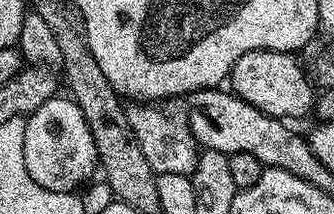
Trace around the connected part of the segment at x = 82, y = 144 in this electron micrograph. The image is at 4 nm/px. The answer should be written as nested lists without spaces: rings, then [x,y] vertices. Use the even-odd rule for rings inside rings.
[[[50,98],[25,119],[24,165],[28,168],[28,176],[32,176],[40,188],[69,194],[77,191],[77,186],[84,185],[93,176],[94,170],[96,174],[100,166],[96,144],[92,140],[88,120],[84,120],[84,112],[80,112],[73,98]]]

